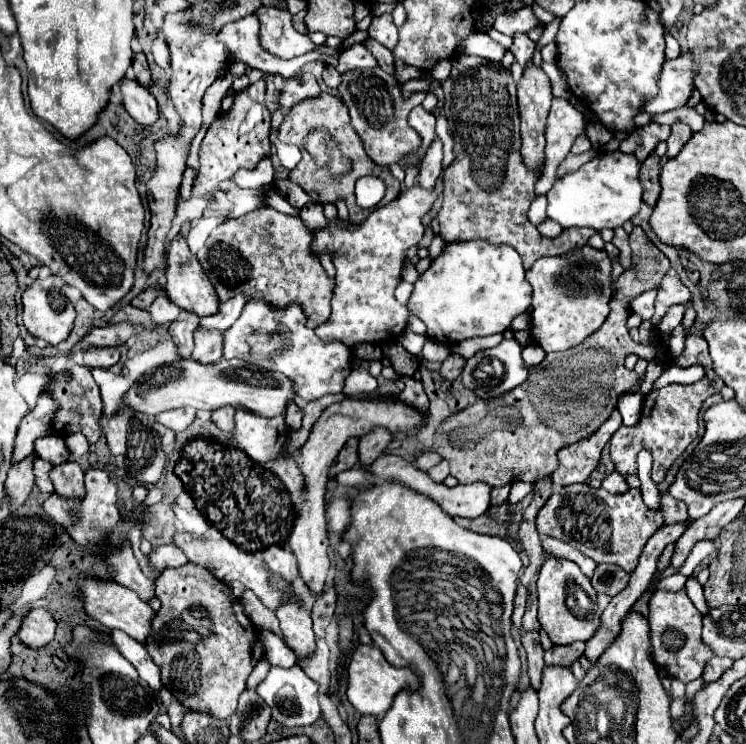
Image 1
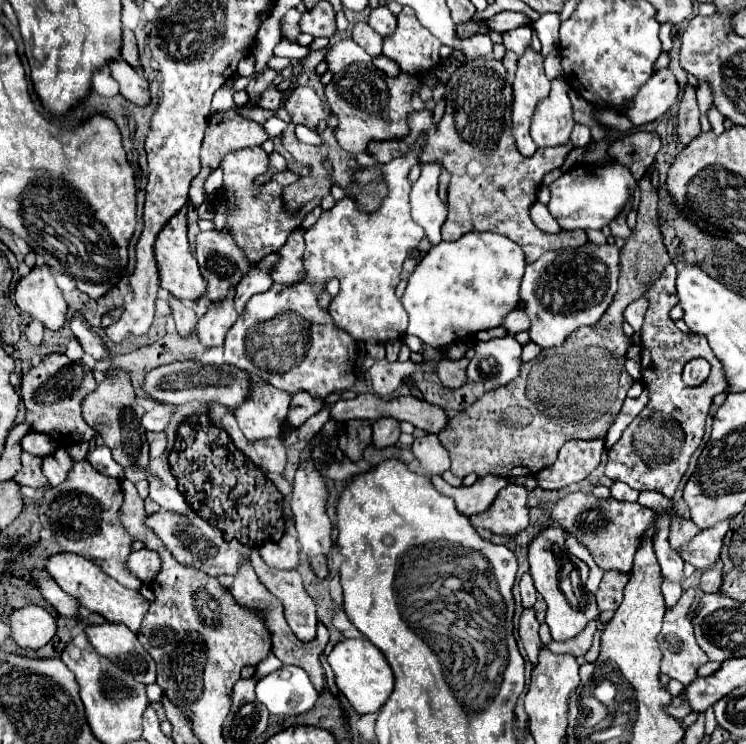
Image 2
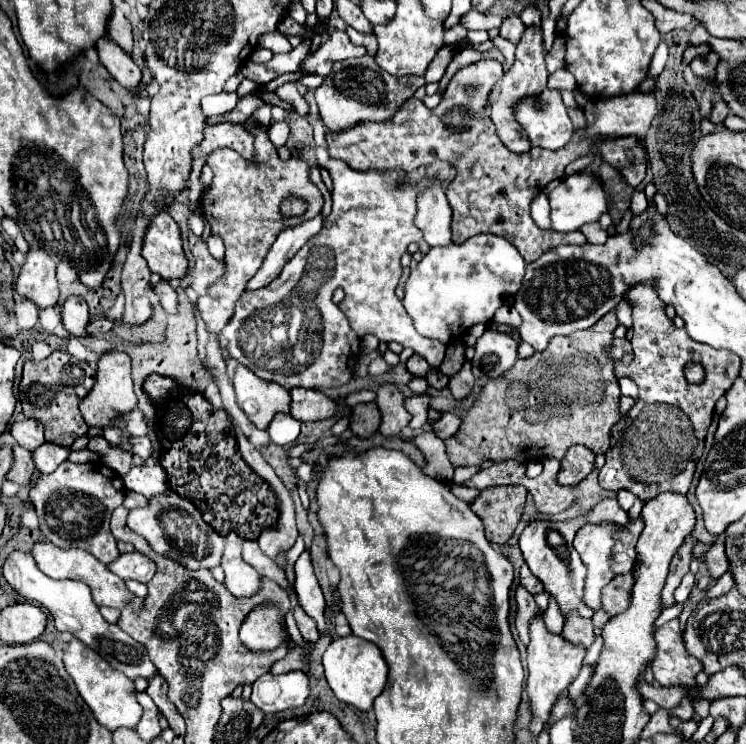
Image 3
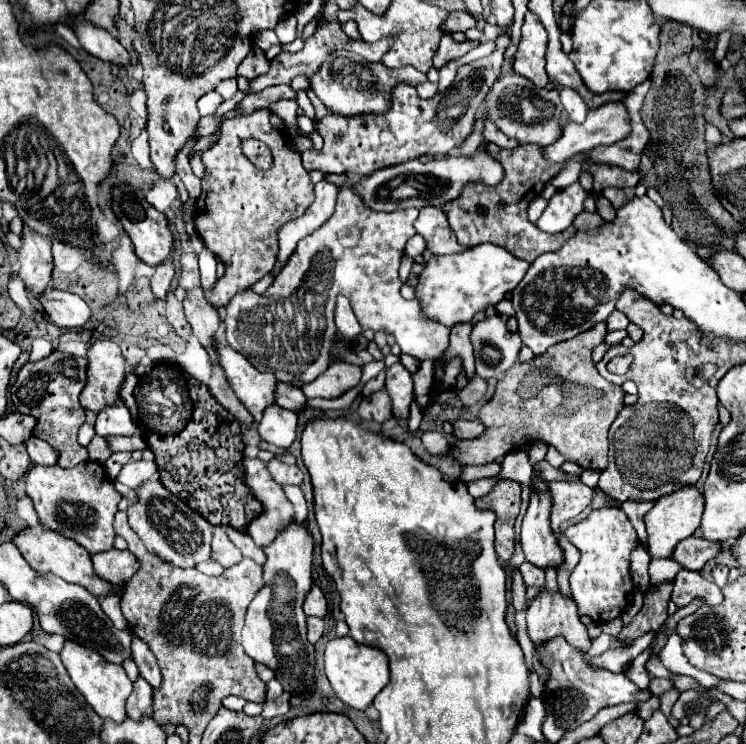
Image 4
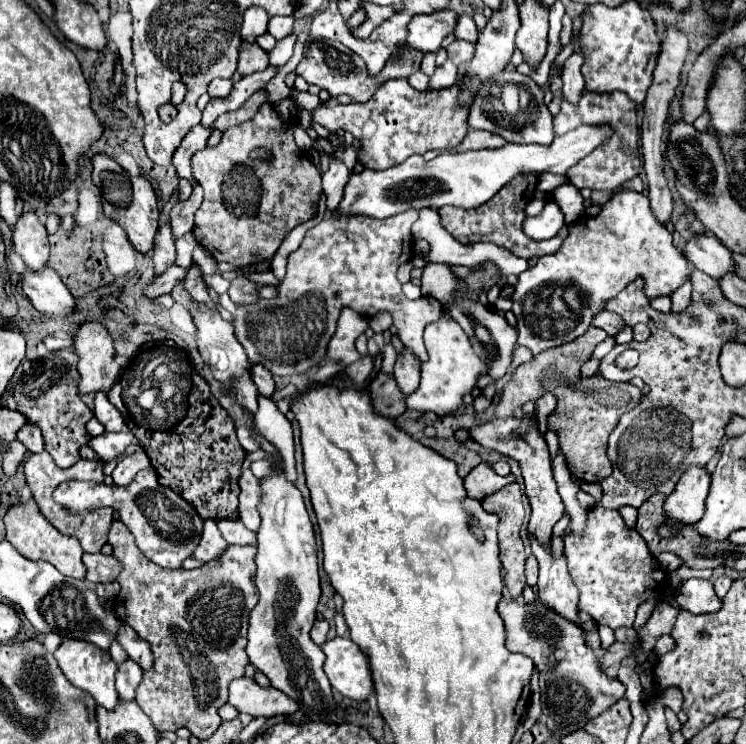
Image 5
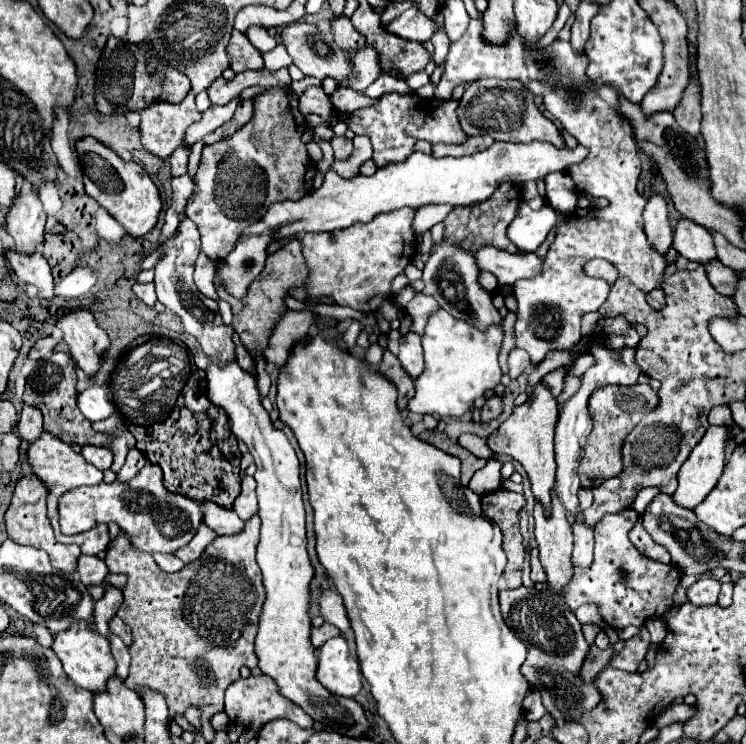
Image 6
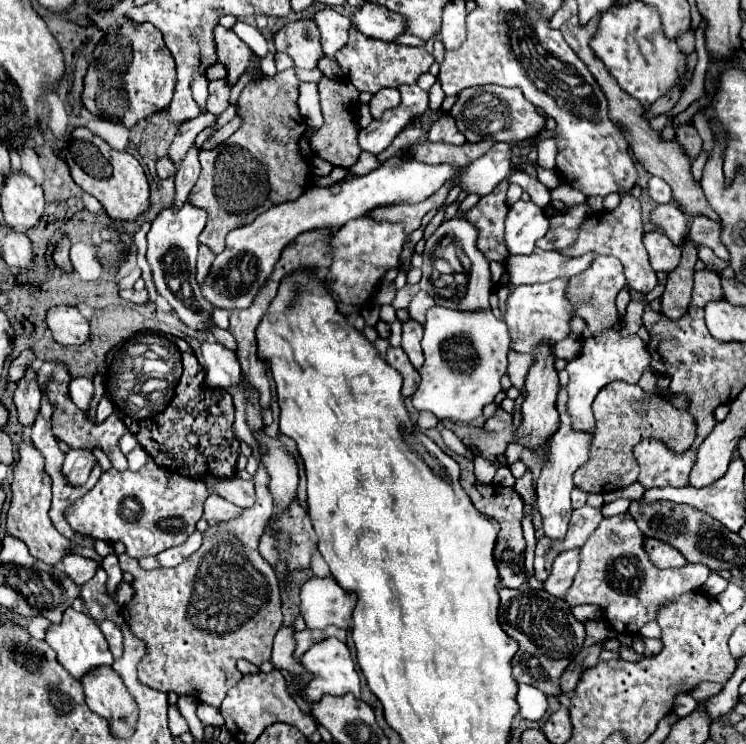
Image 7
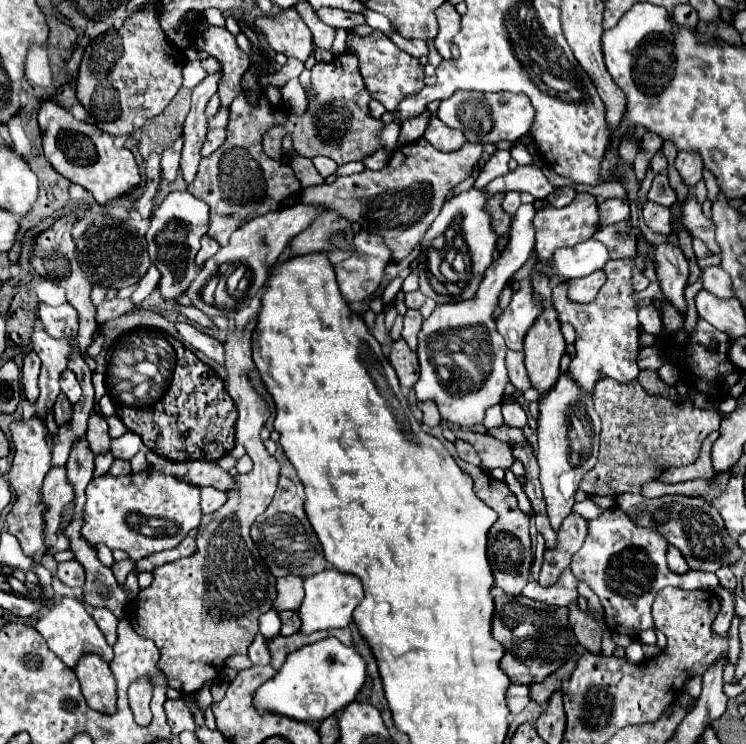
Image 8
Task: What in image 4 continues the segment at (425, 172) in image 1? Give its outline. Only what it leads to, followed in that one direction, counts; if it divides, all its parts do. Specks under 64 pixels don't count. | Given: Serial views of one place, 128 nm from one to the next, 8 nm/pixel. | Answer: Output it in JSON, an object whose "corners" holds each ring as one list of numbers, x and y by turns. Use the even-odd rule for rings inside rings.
{"corners":[[438,206,420,208,420,216,414,222,414,228,426,240,426,246,434,256,446,256,468,250,458,244,452,228,448,226,446,214]]}

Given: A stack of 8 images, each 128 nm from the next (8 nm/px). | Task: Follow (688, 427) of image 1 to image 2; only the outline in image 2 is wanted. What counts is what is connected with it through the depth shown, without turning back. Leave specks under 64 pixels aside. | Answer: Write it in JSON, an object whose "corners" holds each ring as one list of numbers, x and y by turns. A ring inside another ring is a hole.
{"corners":[[668,264,662,276,648,286,648,292,644,292,644,298,648,300,648,312,644,316,644,324,640,330,640,346,642,346,642,384,648,388,648,404,650,414,640,414,634,418,634,422,624,430,622,438,612,446,608,452,606,462,606,476,614,482,624,482,630,488,644,492,644,490,656,490,664,496,672,498,686,468,696,452,696,448,702,442,704,436,704,424,706,416,712,406,712,398,728,388,728,380,720,368,720,362,716,360,712,348,708,348,708,342,704,336,698,334,684,334,676,328,674,320,668,316,668,310,676,304,676,268,674,264],[692,358,704,358,710,362,712,372,696,388,684,386,682,382,682,366]]}

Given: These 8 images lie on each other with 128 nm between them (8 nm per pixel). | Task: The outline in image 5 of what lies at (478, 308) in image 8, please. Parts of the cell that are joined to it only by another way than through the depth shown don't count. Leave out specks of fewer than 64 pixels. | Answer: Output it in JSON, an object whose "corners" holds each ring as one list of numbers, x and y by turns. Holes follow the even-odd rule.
{"corners":[[548,200,544,210,538,216,528,216,522,224,522,230,528,238,532,240,548,240,552,236,558,234,558,230,564,226,564,216,560,212,560,208],[446,312,436,324,428,324,428,328,424,330,424,342,430,358,422,364,420,386,416,388,416,392,406,396,406,406,410,410,434,412,438,416,454,414,464,404,464,396,472,394,478,378,488,374,488,364,484,364,484,360,476,356,466,332]]}

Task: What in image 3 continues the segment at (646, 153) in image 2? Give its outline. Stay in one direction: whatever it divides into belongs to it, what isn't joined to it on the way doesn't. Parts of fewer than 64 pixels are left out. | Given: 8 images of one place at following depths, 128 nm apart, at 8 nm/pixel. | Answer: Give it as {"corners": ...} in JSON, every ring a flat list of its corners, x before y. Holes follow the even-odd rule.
{"corners":[[482,60,482,64,478,64,476,68,488,68,486,78,482,78,482,70,474,72,474,66,462,68,450,82,448,88,442,96,442,102,436,108,426,108,418,98,410,98,406,100,400,110,386,122,360,122,352,128,346,128,344,132,328,132,326,134,326,144,328,144,328,154,330,158,338,158,344,160,350,168,354,170,404,170,404,172,412,172,414,168,422,166,422,164,432,164,434,160,448,160,450,164,456,166,457,175,454,180,446,188,446,196,454,212,452,218,452,238,454,244,462,244,464,240,478,236,478,234,494,234,494,236,502,236,508,242,512,242,518,252,522,254,522,258,526,262,534,262,536,258,540,258,546,250,556,248,558,244,584,244,586,238,582,232,556,232,556,230,540,230,534,220,530,218,530,202,536,194,540,194,548,182,562,178,564,176,564,168,578,160,580,156,602,156,602,162,610,164,614,170,620,172,620,176,624,178,624,182,632,188,636,188,646,174,646,156,644,156,644,142,628,136,628,138,620,138,620,140,580,140,574,142,570,140,564,148,560,150,542,150,542,148,532,148,526,154,514,154,510,152,496,136,496,128,490,122,490,116,486,112,486,104,488,104,488,94,494,88,494,84,500,80,502,76,502,64,498,60],[474,164,482,166,484,176,482,178,472,178,470,170]]}

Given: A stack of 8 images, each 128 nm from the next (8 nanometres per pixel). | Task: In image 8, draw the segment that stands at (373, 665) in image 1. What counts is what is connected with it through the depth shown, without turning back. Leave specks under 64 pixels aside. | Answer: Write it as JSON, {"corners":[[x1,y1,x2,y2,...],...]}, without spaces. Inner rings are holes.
{"corners":[[326,638,288,654,276,676,254,692,252,702,260,716,272,712,296,722,320,724,346,704,354,702,364,680,366,662,358,650,354,646,344,646,336,638]]}

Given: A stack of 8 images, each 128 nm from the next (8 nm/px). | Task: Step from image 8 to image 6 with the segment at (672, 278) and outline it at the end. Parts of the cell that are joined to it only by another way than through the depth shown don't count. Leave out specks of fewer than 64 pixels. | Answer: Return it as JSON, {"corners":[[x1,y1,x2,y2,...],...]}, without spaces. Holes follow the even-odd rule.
{"corners":[[652,196,648,200,644,210,644,232,652,248,666,256,668,250,672,248,672,228,668,224,666,200,662,196]]}

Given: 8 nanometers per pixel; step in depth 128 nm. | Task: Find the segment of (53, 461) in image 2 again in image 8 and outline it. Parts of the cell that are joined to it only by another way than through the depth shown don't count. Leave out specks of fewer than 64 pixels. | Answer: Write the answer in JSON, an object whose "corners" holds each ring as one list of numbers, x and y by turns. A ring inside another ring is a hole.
{"corners":[[26,352,22,358,22,390,26,400,36,402,38,398,38,372,40,372,40,358,36,352]]}

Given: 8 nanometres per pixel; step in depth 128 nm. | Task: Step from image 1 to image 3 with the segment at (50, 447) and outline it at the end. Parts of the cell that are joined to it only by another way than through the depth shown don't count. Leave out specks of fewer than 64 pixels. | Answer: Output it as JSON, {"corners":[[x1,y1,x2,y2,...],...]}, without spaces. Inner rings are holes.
{"corners":[[24,420,24,422,14,422,10,426,12,438,26,450,36,450,40,444,44,444,44,428,38,420]]}

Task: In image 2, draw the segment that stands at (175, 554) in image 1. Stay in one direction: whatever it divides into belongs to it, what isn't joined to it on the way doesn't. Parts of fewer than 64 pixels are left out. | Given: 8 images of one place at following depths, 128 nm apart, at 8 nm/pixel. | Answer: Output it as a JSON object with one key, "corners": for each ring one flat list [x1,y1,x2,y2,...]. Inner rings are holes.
{"corners":[[138,550,138,552,132,552,126,560,126,568,142,580,142,584,150,584,154,580,154,576,158,574,160,570,160,558,156,552,152,550]]}

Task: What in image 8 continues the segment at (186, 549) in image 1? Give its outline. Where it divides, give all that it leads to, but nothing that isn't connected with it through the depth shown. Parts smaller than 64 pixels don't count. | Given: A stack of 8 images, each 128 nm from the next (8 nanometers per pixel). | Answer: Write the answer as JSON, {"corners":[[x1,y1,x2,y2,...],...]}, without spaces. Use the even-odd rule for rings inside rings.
{"corners":[[144,470,138,474,126,476,98,476,86,488,86,508,84,508,84,528,82,536,90,544,106,544,110,550,124,550,132,560,140,560,154,552,162,552,168,548,176,548,192,528,198,528,202,512,200,512,200,490,188,482,182,482,172,476,164,476,158,470]]}

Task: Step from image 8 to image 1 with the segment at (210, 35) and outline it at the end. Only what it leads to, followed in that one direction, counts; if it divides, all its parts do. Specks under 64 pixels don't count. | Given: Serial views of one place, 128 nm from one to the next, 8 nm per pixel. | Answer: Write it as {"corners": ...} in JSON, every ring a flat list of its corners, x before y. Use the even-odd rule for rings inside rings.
{"corners":[[258,80,250,84,246,90,236,94,234,106,230,112,216,116,210,124,202,144,200,144,200,176,194,184,192,192,204,196,220,186,220,182,230,180,238,168,254,168,264,156,270,154,270,110,266,108,264,92,266,80]]}

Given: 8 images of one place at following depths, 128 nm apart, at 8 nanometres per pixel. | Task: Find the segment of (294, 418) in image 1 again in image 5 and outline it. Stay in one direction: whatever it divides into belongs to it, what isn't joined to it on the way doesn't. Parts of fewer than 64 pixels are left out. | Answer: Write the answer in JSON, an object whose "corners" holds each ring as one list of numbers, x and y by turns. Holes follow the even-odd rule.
{"corners":[[252,364,252,366,250,366,250,372,252,372,252,380,254,380,258,392,260,392,262,396,272,396,272,392,274,392,272,374,270,374,262,364],[524,414,520,418,504,418,504,420,492,420,484,426,476,426,470,430,470,436,474,442,478,442,484,448,496,450,520,464,524,482,526,482,526,496,532,506,532,518,528,524,528,532,532,532,540,544,548,544,552,536,554,524,564,516,564,504,556,490,556,482,552,478,552,460,548,452,548,444,544,440,544,434,538,428,538,418,534,414]]}

